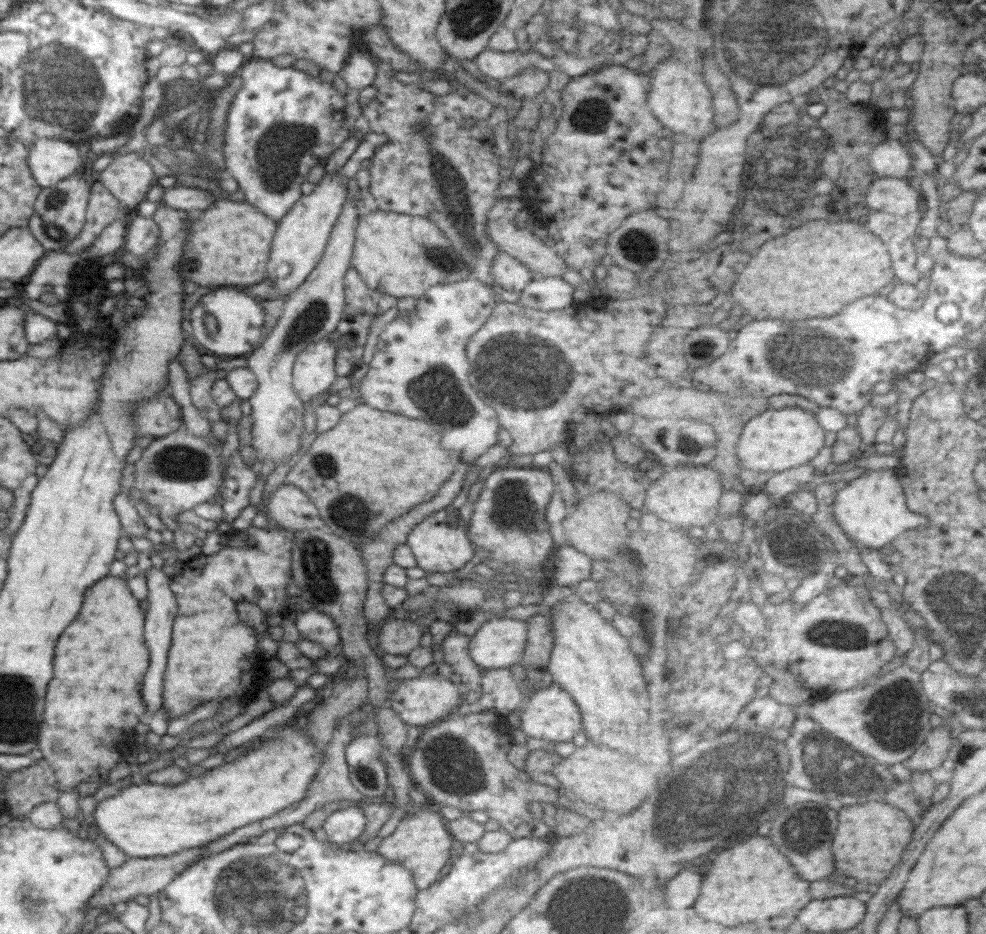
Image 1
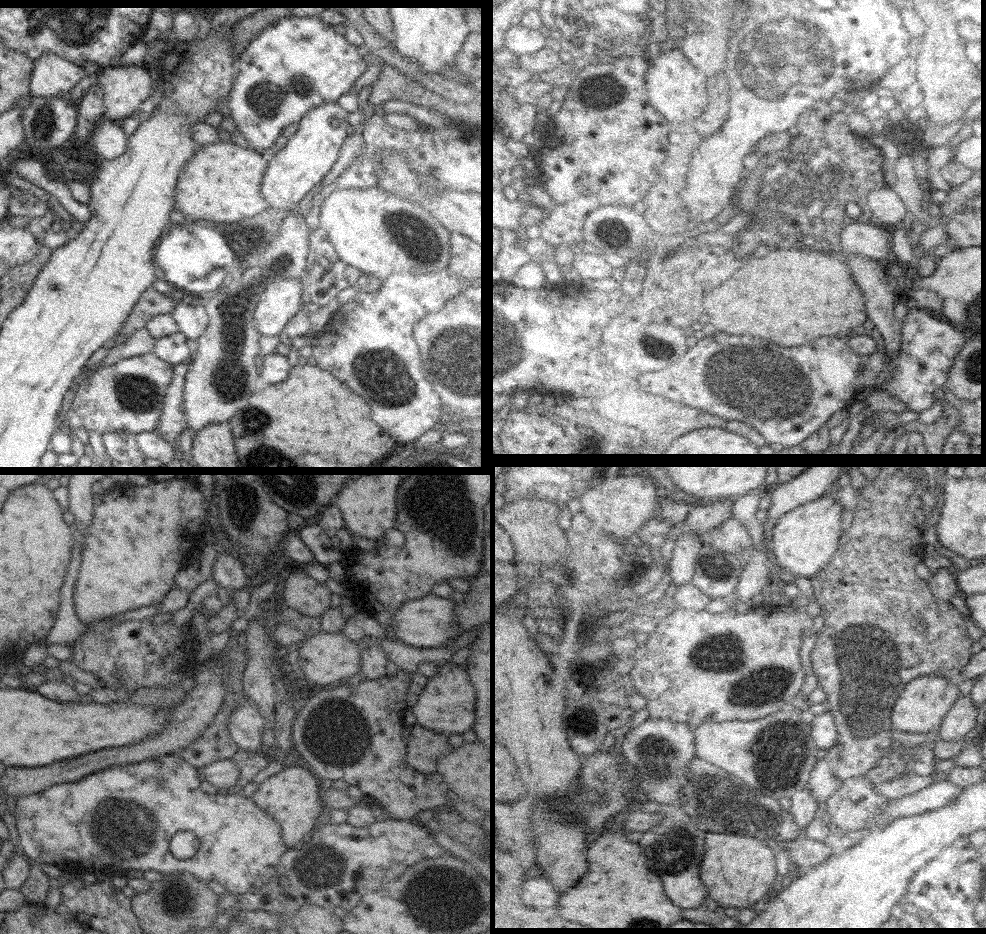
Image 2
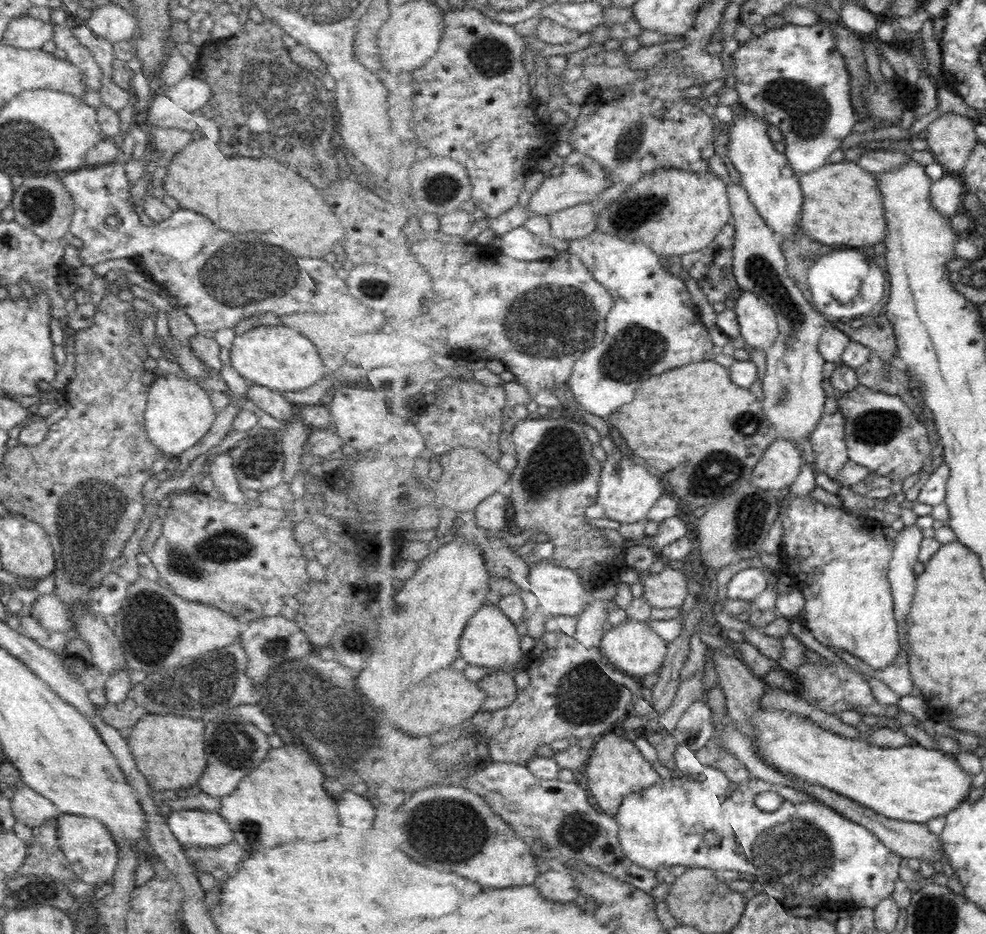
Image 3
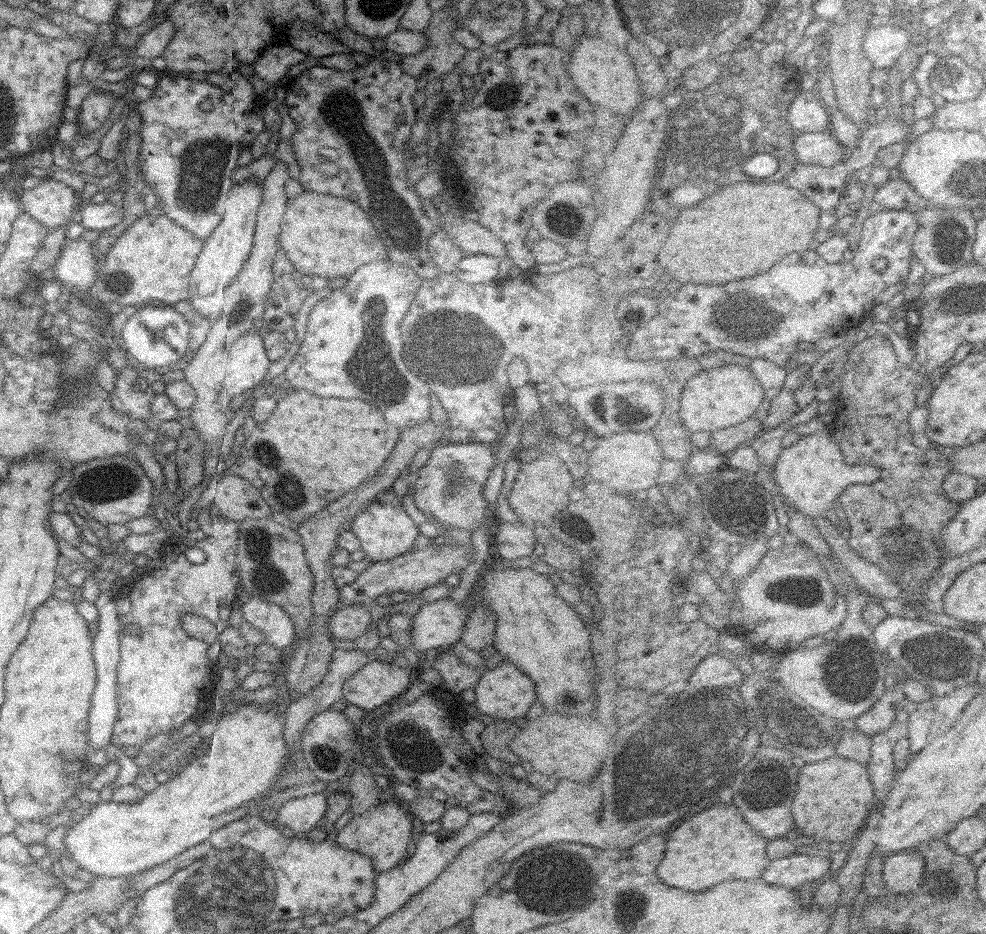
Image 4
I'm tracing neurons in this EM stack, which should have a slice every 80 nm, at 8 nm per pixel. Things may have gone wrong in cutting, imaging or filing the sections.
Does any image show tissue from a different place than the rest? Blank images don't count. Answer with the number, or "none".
none

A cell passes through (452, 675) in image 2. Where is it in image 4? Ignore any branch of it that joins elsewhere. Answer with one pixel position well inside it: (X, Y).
(502, 693)

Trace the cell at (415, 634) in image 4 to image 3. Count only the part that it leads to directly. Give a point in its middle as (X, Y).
(553, 591)

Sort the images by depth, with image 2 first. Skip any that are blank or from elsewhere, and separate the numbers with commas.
2, 3, 1, 4

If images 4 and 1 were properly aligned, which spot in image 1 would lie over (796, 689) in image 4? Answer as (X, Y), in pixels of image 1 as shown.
(842, 732)

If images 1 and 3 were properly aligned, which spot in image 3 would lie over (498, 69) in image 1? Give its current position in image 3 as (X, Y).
(588, 19)

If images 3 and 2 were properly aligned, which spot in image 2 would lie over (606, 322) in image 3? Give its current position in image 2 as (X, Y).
(417, 349)

